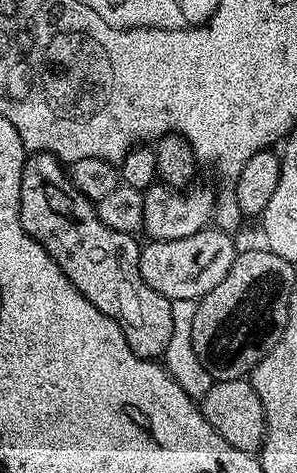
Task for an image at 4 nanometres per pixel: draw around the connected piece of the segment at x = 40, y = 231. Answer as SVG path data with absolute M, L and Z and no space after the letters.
M37 151L29 154L24 160L22 169L22 185L20 186L20 224L22 229L70 277L74 289L90 301L102 313L106 313L122 329L130 349L143 359L159 360L170 342L174 332L171 316L172 300L162 297L162 293L154 293L146 281L142 281L142 273L138 269L141 244L136 243L135 234L118 233L118 229L110 229L110 225L103 223L96 212L96 203L87 199L74 185L74 181L67 173L65 164L55 159L50 153Z

